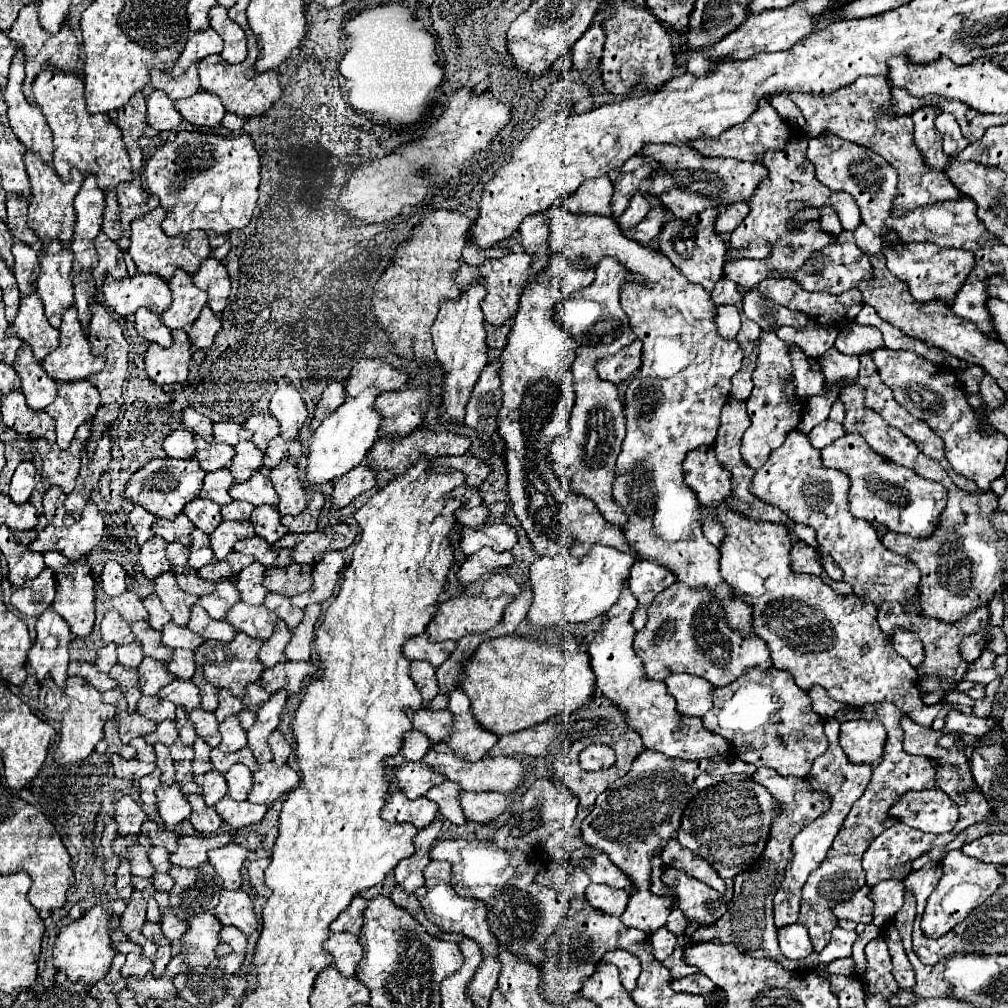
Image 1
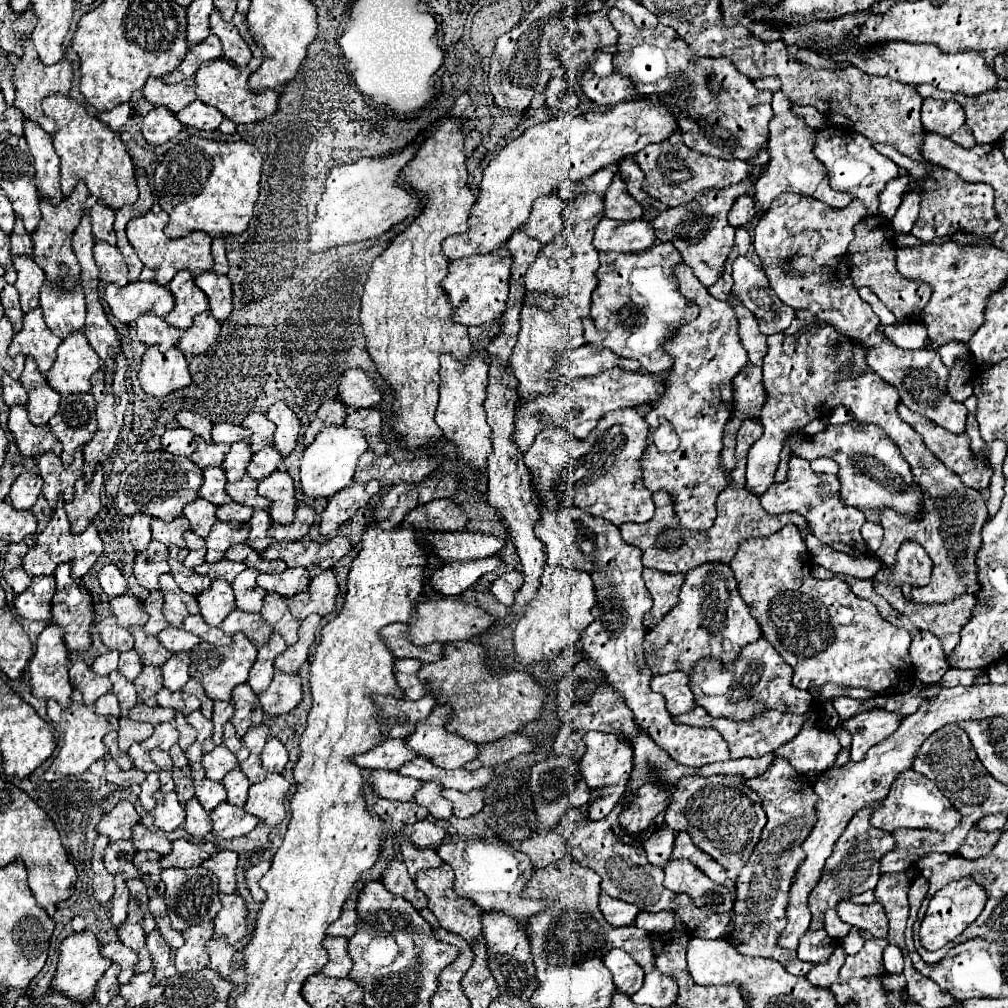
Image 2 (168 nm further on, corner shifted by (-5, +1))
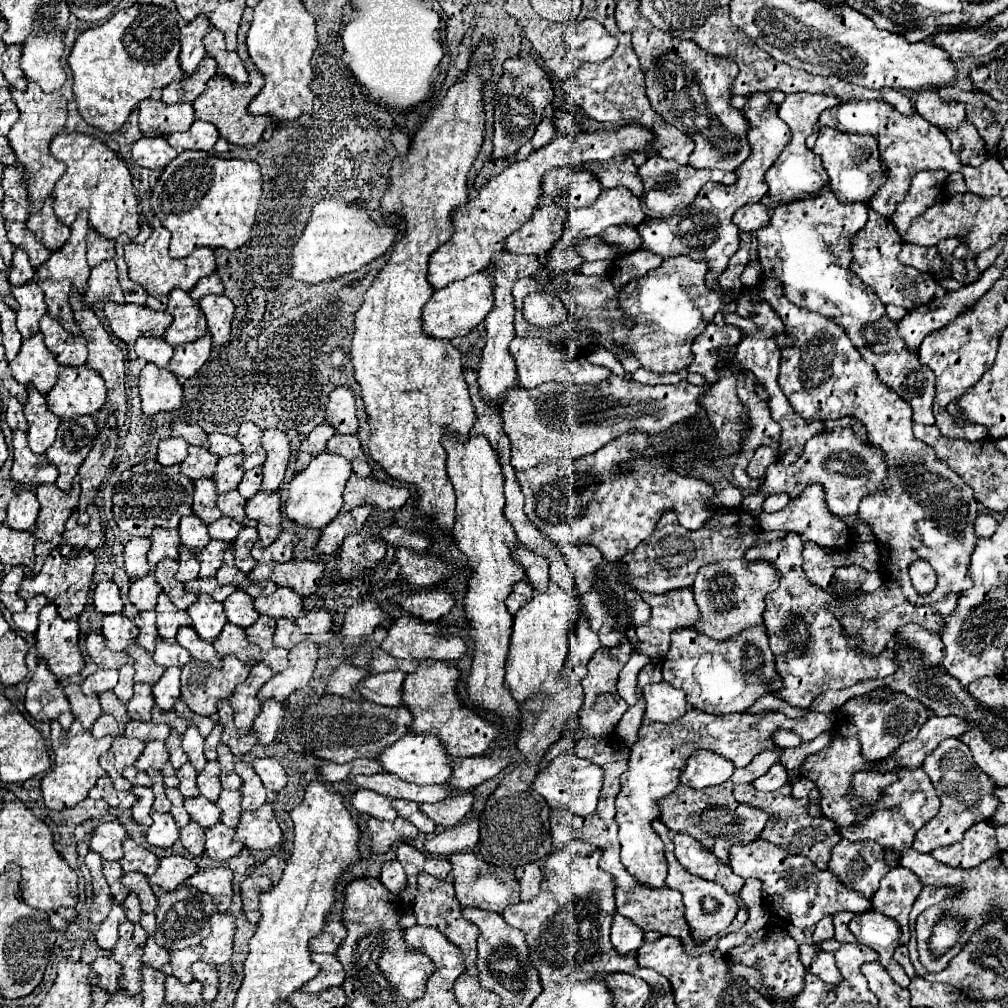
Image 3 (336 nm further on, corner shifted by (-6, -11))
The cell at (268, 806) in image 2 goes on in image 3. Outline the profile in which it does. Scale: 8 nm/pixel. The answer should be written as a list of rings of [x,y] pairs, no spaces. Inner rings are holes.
[[[266,802],[256,812],[242,810],[234,838],[252,850],[266,850],[278,844],[282,830],[274,818],[274,806]]]

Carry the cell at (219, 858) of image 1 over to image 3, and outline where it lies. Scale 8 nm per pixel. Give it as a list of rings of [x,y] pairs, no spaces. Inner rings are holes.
[[[210,868],[210,870],[200,870],[198,874],[190,876],[186,880],[188,886],[198,888],[200,892],[206,892],[214,898],[214,904],[220,912],[228,912],[232,906],[232,878],[234,872],[230,868]]]

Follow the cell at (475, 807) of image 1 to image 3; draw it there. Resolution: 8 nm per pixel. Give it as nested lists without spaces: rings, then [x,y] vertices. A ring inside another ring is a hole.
[[[466,792],[466,794],[458,794],[450,800],[444,800],[444,802],[420,804],[420,810],[424,814],[428,814],[436,824],[452,828],[468,816],[468,812],[472,810],[472,804],[474,804],[474,796],[470,792]]]

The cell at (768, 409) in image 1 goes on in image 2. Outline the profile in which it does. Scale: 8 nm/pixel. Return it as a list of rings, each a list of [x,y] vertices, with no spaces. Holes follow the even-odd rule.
[[[797,312],[797,318],[803,322],[803,330],[789,338],[767,338],[769,352],[763,360],[763,386],[767,392],[767,402],[761,416],[765,432],[751,446],[751,452],[747,456],[747,490],[755,496],[763,496],[763,492],[767,492],[767,488],[773,484],[773,476],[779,464],[779,452],[789,430],[801,428],[805,422],[813,420],[817,412],[831,410],[841,404],[853,410],[857,420],[877,424],[891,436],[891,440],[899,446],[901,456],[911,466],[915,484],[919,484],[923,492],[923,508],[919,516],[903,516],[891,508],[879,510],[879,524],[885,530],[885,538],[875,556],[883,560],[885,566],[891,566],[905,540],[919,542],[935,564],[931,582],[925,588],[905,586],[905,598],[923,604],[939,604],[961,594],[977,592],[979,582],[975,556],[981,544],[981,528],[987,522],[987,506],[983,496],[979,494],[979,490],[965,486],[955,472],[951,472],[925,448],[921,434],[917,434],[915,428],[899,418],[897,404],[901,400],[895,386],[881,380],[873,370],[857,376],[839,374],[843,366],[851,366],[851,338],[839,334],[839,330],[831,328],[831,324],[827,324],[825,320],[819,320],[813,312]],[[807,326],[813,326],[813,330],[807,330]]]

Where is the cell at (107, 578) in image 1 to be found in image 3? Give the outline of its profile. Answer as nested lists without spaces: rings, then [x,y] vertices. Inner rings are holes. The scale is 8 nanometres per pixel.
[[[100,582],[94,590],[94,608],[100,614],[112,614],[120,612],[124,606],[120,598],[120,590],[114,582]]]

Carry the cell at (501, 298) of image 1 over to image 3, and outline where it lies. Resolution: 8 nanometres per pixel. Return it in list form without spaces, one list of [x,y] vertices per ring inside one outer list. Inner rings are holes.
[[[476,272],[464,280],[456,280],[444,288],[434,290],[430,302],[424,306],[424,332],[434,338],[458,338],[472,332],[494,306],[494,286],[486,272]]]

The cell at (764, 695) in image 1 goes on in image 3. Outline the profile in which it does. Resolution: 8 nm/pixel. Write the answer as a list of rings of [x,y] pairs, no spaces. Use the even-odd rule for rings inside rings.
[[[762,624],[722,642],[702,636],[690,628],[680,628],[680,632],[674,630],[670,650],[662,662],[662,676],[674,688],[684,690],[686,702],[692,708],[716,716],[744,712],[758,698],[780,694],[776,656],[772,656],[768,634]]]

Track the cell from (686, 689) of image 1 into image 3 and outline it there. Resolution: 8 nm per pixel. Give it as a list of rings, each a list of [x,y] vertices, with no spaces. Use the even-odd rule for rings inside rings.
[[[666,682],[646,686],[644,700],[646,700],[646,714],[644,716],[654,722],[668,722],[668,724],[676,722],[688,710],[684,692],[672,688]]]

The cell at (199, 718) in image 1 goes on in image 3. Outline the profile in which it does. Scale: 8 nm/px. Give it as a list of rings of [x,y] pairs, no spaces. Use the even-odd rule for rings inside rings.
[[[194,724],[188,726],[188,730],[182,734],[182,748],[184,752],[188,754],[188,760],[194,764],[194,768],[200,772],[206,764],[206,758],[204,758],[204,738],[202,734],[198,732],[198,728]]]

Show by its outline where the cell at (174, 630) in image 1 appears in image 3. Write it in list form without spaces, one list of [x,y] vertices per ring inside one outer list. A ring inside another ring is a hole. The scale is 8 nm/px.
[[[158,638],[156,642],[156,650],[154,650],[154,660],[164,666],[164,668],[170,668],[170,666],[178,666],[182,668],[184,664],[190,662],[190,652],[186,648],[182,648],[178,642],[166,642],[164,638]]]

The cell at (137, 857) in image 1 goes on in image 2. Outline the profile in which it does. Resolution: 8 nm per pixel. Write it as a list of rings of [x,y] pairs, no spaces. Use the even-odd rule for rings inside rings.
[[[119,840],[115,844],[109,844],[105,848],[105,856],[103,856],[105,868],[111,874],[121,874],[123,880],[139,878],[139,870],[131,864],[133,854],[135,854],[135,850],[133,850],[131,840]]]

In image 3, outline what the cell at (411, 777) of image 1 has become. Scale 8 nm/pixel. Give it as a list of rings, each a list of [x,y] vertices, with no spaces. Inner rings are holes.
[[[358,790],[352,798],[352,806],[360,812],[360,814],[370,814],[374,818],[380,820],[396,820],[398,812],[396,808],[392,808],[394,800],[388,796],[380,796],[376,792],[370,790]]]

